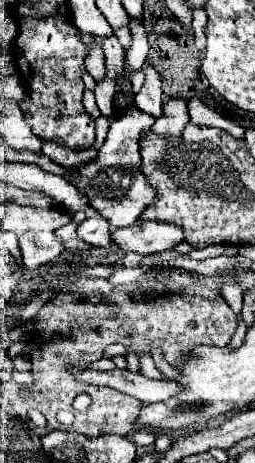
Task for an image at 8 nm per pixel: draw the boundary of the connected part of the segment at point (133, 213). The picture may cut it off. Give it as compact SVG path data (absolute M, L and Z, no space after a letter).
M125 74L125 82L121 84L121 94L123 94L123 108L121 108L121 114L119 118L115 118L111 122L111 128L109 128L109 134L105 140L111 140L111 142L105 142L103 148L101 148L101 156L79 168L77 172L81 174L81 180L75 182L75 186L89 196L91 200L91 206L101 214L105 216L111 226L119 228L119 226L131 226L135 224L143 210L151 204L157 202L159 194L157 190L147 182L143 170L141 170L141 152L139 152L139 140L141 140L141 132L149 130L155 120L149 118L149 114L141 112L135 108L133 104L133 90L131 90L131 76Z

